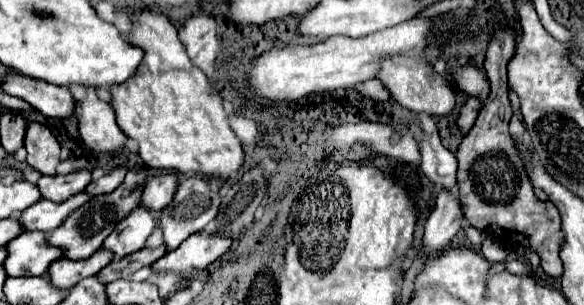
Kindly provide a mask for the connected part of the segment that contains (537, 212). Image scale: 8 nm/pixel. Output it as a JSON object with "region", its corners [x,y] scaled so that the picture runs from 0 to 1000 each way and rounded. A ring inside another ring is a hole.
{"region":[[[851,98],[837,138],[830,190],[830,236],[841,269],[841,308],[830,328],[813,413],[803,439],[796,439],[783,485],[786,662],[807,741],[820,748],[841,780],[851,780],[875,820],[885,800],[916,826],[926,846],[933,898],[954,911],[964,892],[957,846],[957,813],[964,807],[957,689],[947,662],[926,662],[916,649],[889,492],[882,485],[882,466],[872,439],[872,393],[878,367],[868,315],[868,203],[878,177],[882,118],[872,98]],[[892,774],[899,774],[899,793],[889,793]]]}

